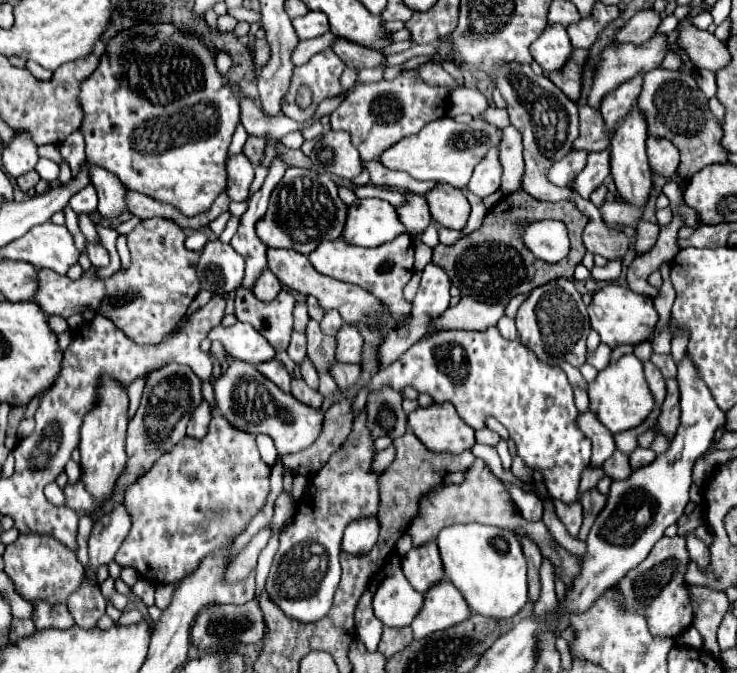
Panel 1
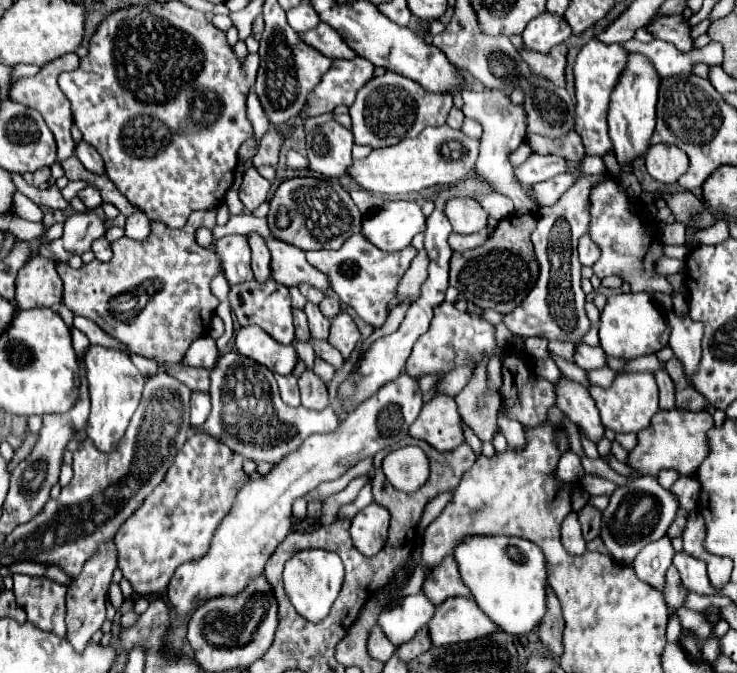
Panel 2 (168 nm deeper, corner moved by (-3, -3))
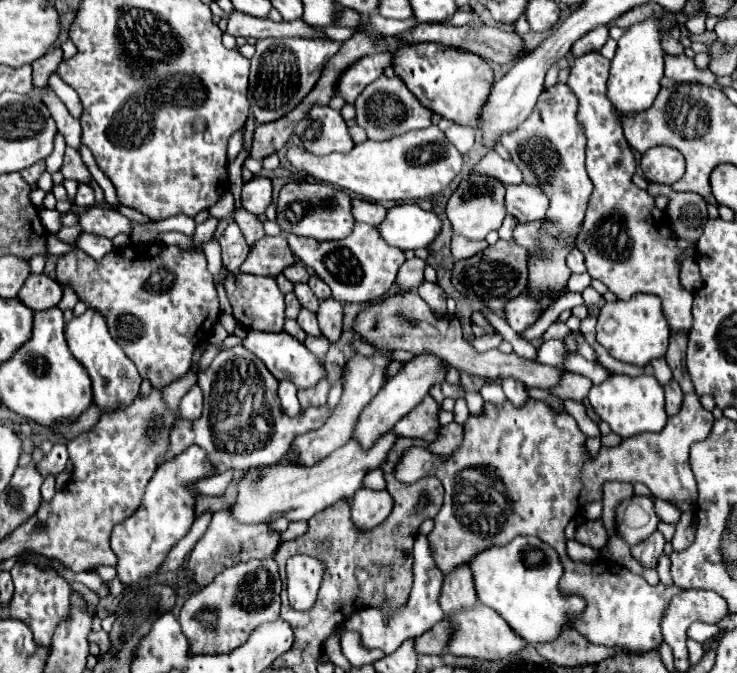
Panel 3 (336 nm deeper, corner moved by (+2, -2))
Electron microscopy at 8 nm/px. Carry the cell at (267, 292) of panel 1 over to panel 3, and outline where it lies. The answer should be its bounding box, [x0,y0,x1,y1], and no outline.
[234,208,264,246]

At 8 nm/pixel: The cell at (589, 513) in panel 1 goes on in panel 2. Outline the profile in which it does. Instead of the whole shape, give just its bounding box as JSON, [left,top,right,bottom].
[579,503,601,541]

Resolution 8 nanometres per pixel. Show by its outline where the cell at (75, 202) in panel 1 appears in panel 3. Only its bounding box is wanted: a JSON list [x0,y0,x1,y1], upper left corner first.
[74,184,96,208]

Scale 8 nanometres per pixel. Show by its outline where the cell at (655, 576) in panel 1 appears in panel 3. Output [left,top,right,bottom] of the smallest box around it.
[632,530,664,568]

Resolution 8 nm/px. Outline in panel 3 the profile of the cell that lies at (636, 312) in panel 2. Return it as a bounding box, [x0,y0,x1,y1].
[596,294,668,366]

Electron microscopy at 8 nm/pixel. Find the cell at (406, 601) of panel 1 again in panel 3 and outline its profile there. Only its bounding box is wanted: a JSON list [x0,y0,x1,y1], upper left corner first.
[344,534,444,654]

